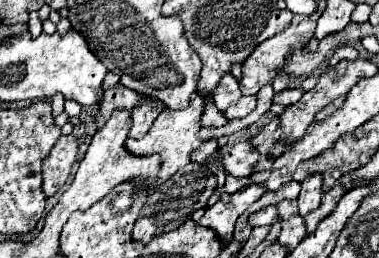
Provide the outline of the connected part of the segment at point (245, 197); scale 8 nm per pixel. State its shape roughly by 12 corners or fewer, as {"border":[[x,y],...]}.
{"border":[[245,186],[219,200],[197,220],[225,242],[233,238],[237,218],[267,190]]}

